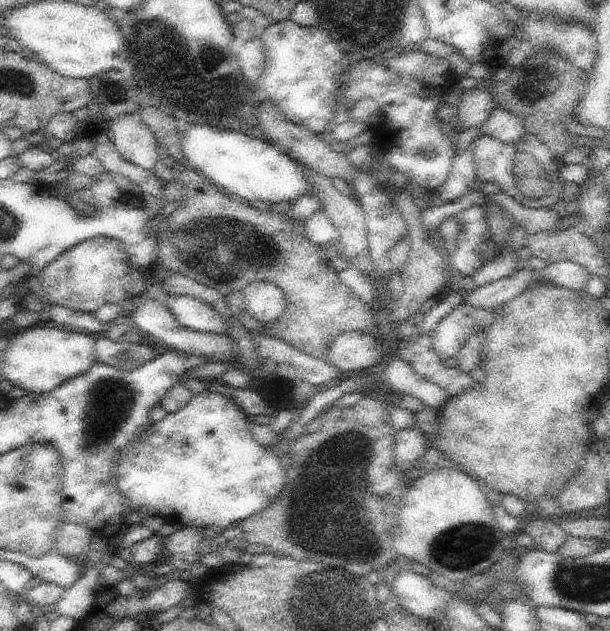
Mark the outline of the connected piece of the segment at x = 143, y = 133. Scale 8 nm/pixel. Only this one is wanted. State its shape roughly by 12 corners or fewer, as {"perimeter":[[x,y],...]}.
{"perimeter":[[137,113],[107,123],[125,161],[153,171],[155,135]]}

